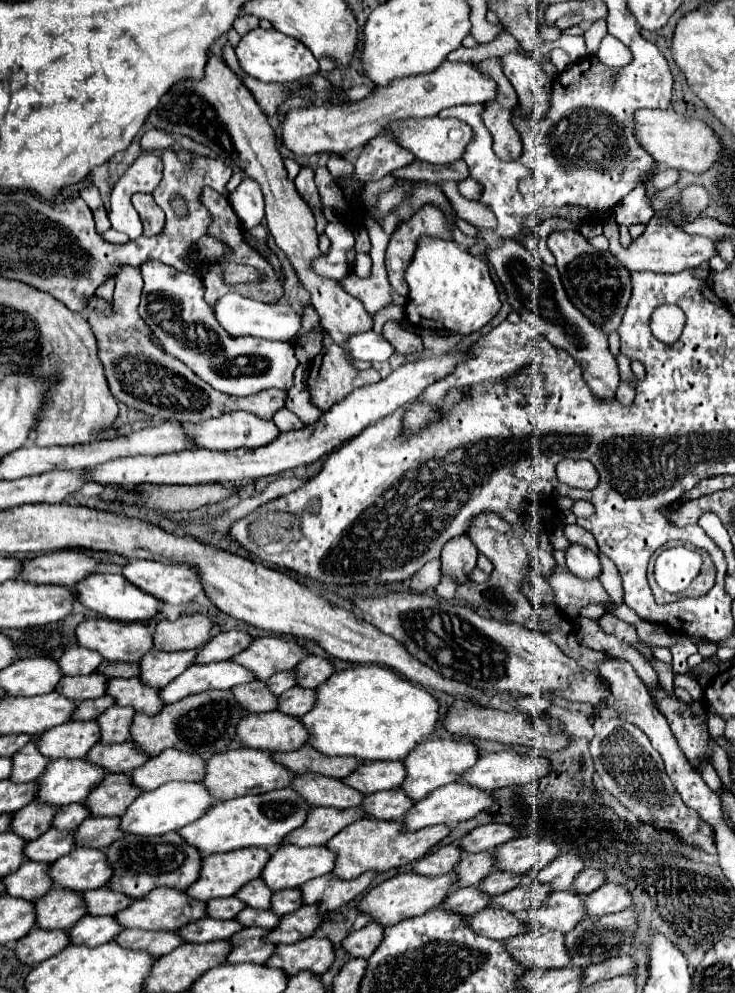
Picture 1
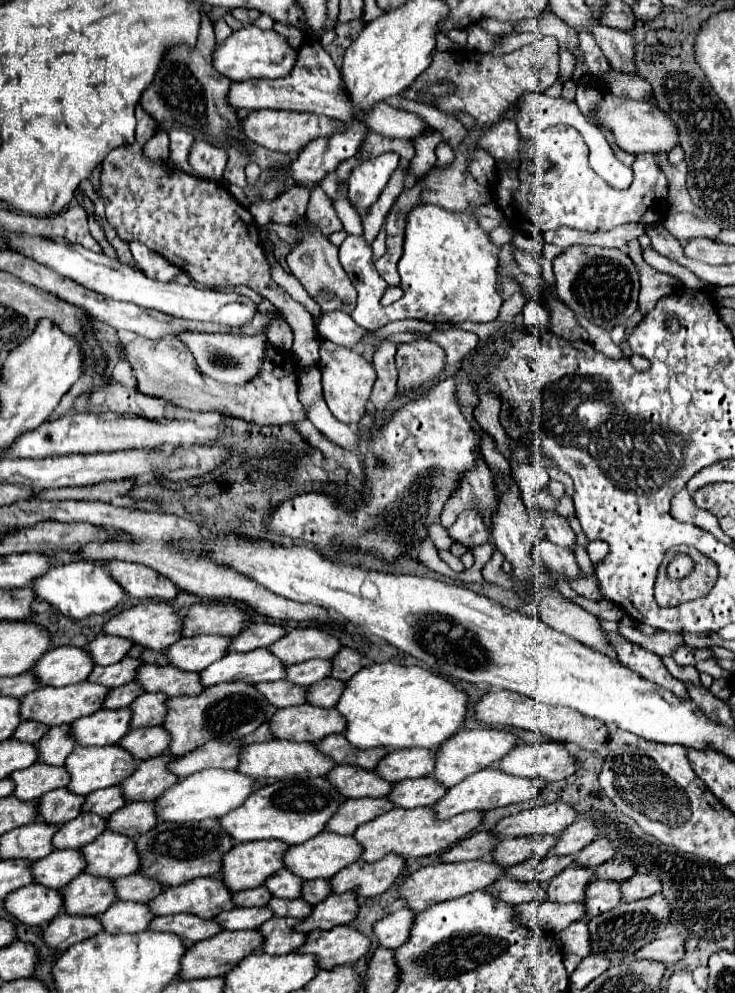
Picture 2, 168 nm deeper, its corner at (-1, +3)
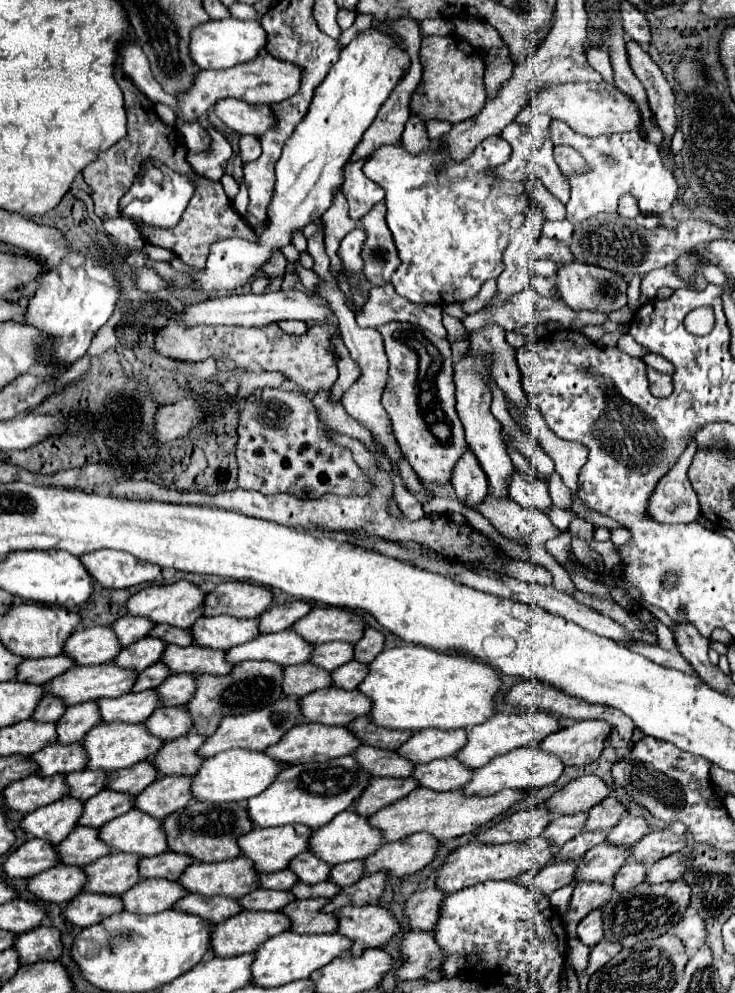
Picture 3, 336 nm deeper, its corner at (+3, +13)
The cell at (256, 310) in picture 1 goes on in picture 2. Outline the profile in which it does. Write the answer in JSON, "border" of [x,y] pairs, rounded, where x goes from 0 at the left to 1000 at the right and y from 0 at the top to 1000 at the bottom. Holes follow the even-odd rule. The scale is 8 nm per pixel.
{"border":[[[8,236],[11,244],[8,248],[57,268],[71,270],[73,274],[84,276],[87,280],[101,282],[103,286],[112,286],[122,292],[131,292],[152,302],[166,302],[166,304],[180,304],[193,310],[207,310],[218,312],[234,318],[256,320],[256,322],[280,322],[280,324],[299,324],[310,328],[329,328],[335,326],[346,314],[348,306],[340,300],[324,298],[324,296],[299,296],[288,292],[275,292],[267,290],[264,286],[245,288],[245,286],[229,286],[229,284],[215,284],[210,280],[201,280],[193,276],[193,272],[169,268],[161,262],[152,262],[141,254],[125,254],[117,252],[109,246],[93,244],[90,240],[52,240],[52,238],[38,238],[38,236]]]}

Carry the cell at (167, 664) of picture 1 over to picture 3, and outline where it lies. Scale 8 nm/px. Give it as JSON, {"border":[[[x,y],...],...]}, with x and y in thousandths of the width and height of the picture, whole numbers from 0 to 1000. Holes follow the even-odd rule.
{"border":[[[291,620],[269,622],[261,628],[261,649],[286,655],[310,655],[329,647],[351,640],[351,624],[316,622],[316,620]]]}

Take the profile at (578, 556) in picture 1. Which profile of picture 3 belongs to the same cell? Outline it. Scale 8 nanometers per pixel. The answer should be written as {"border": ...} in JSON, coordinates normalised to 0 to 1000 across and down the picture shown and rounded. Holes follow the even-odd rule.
{"border":[[[699,475],[694,489],[691,489],[691,497],[702,508],[707,508],[710,512],[718,512],[718,514],[746,516],[751,510],[751,502],[746,497],[746,487],[735,485],[727,479]]]}

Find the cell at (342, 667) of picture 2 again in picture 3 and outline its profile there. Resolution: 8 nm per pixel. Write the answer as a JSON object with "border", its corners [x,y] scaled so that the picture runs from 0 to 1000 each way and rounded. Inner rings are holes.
{"border":[[[498,632],[493,645],[482,649],[482,665],[490,669],[503,669],[503,665],[509,665],[509,661],[520,653],[522,653],[522,640],[509,632]]]}

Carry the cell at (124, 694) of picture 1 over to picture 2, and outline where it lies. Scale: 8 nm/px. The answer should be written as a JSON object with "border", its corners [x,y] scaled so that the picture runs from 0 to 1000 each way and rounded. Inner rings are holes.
{"border":[[[196,669],[188,675],[185,683],[199,697],[223,697],[231,701],[264,701],[278,695],[272,687],[272,679],[253,679],[250,675],[242,675],[239,671],[212,671],[212,669]]]}

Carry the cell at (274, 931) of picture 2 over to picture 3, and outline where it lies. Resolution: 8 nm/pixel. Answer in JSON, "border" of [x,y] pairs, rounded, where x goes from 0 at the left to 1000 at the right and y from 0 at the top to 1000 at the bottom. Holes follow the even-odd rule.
{"border":[[[419,904],[419,906],[400,906],[381,918],[395,924],[395,937],[403,941],[452,941],[457,939],[454,920],[441,920],[438,912],[444,904]]]}

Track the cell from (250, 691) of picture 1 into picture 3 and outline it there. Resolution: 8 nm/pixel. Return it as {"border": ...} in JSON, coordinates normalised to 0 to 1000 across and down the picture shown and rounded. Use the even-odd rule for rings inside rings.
{"border":[[[403,669],[386,673],[386,685],[384,695],[389,701],[414,701],[419,697],[446,693],[449,691],[449,679],[438,673],[427,673],[424,669]]]}

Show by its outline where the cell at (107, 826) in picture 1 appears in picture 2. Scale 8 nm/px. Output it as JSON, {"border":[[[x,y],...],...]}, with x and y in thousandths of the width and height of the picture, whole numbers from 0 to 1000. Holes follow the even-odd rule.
{"border":[[[177,808],[147,824],[147,836],[158,836],[171,842],[199,840],[215,830],[210,824],[210,808]]]}

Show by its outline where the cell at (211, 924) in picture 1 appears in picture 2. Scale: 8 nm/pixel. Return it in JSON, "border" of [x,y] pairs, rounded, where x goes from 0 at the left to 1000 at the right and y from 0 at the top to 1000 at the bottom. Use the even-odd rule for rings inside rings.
{"border":[[[318,914],[310,918],[297,920],[297,928],[307,937],[337,937],[337,935],[351,935],[362,926],[367,926],[373,920],[367,920],[367,914]]]}

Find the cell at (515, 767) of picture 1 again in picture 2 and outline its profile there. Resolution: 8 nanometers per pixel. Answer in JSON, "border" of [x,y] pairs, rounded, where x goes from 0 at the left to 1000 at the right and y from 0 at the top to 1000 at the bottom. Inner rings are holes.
{"border":[[[732,747],[732,749],[707,749],[694,759],[688,759],[672,771],[713,783],[737,783],[743,788],[767,785],[784,779],[784,763],[759,747]]]}

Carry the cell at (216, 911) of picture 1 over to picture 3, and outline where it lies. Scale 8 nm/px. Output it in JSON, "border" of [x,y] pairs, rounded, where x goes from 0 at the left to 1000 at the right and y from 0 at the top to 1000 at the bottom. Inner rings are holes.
{"border":[[[384,876],[384,878],[354,880],[351,888],[356,894],[365,894],[365,896],[395,896],[400,888],[405,888],[405,884],[395,876]]]}

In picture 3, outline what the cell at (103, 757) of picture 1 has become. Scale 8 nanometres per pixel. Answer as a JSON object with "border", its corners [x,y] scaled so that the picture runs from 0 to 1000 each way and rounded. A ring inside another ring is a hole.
{"border":[[[231,711],[231,713],[210,715],[210,719],[196,727],[196,731],[204,739],[226,747],[248,739],[256,739],[261,733],[261,725],[259,725],[259,719],[250,715],[250,711],[245,713]]]}

